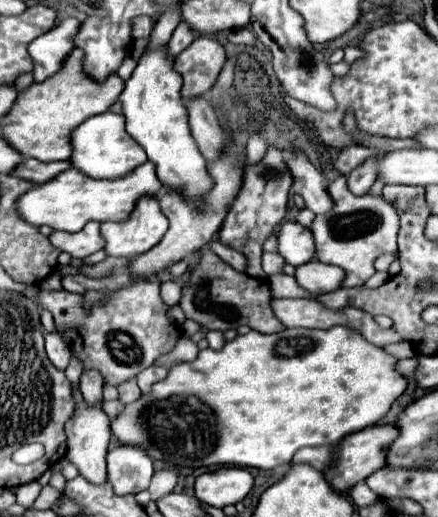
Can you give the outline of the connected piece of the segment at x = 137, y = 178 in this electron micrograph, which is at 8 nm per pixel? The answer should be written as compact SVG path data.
M150 161L140 165L138 169L130 171L126 177L120 179L92 179L80 173L78 169L68 169L54 177L48 183L36 185L28 193L24 193L18 201L18 213L32 225L50 225L52 229L62 231L80 231L88 221L128 221L134 205L140 197L150 195L156 197L162 189L162 181L156 177L156 169Z

